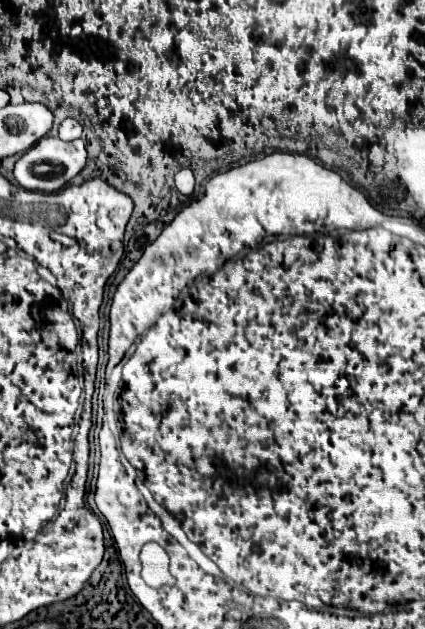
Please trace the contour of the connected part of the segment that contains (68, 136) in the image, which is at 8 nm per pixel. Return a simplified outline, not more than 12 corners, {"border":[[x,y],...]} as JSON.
{"border":[[78,120],[60,124],[60,140],[70,142],[82,136]]}

